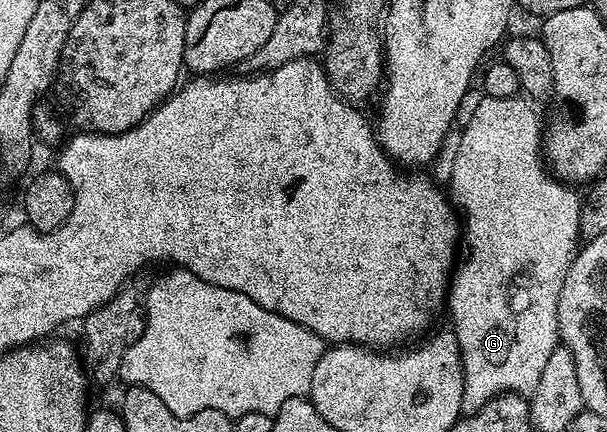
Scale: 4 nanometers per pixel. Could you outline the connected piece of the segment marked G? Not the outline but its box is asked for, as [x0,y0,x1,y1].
[446,97,582,414]

